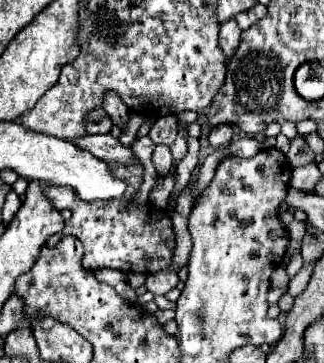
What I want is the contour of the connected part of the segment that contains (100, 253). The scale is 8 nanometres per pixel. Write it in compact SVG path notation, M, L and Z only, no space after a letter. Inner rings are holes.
M141 162L135 164L109 164L109 170L113 178L119 178L127 182L127 192L117 200L105 200L105 202L81 202L81 198L75 196L73 190L67 186L49 186L47 196L55 206L63 206L73 212L71 220L65 222L63 232L53 234L47 242L49 248L53 248L59 238L71 234L83 242L85 256L83 266L87 270L97 268L115 268L121 272L147 272L155 274L161 270L167 270L173 260L175 250L175 232L173 222L167 210L155 208L151 204L135 204L135 196L139 192L139 186L143 184L143 166Z

